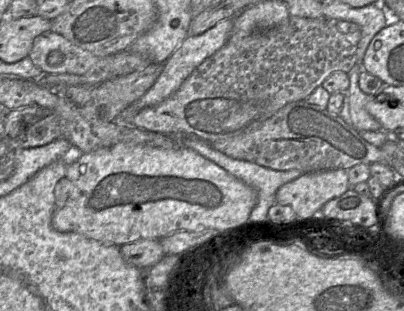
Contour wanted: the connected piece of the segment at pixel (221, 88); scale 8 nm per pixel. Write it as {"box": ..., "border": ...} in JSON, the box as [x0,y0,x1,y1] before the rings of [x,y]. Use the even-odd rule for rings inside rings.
{"box":[123,16,356,142],"border":[[[290,16],[289,19],[284,22],[283,24],[276,26],[274,28],[264,30],[264,31],[258,31],[254,32],[250,35],[247,36],[242,36],[242,35],[231,35],[227,42],[217,51],[215,52],[212,56],[206,58],[197,68],[193,70],[193,72],[184,80],[184,82],[181,84],[181,86],[178,88],[177,91],[175,91],[171,96],[169,96],[167,99],[162,101],[161,103],[151,106],[151,107],[146,107],[141,109],[138,113],[136,113],[132,118],[130,118],[130,125],[123,125],[123,126],[135,126],[140,129],[145,129],[148,131],[154,131],[154,132],[159,132],[163,134],[185,134],[187,136],[194,136],[198,137],[201,140],[204,140],[206,142],[214,142],[217,140],[225,139],[234,135],[237,135],[239,133],[242,133],[246,130],[252,130],[254,128],[257,128],[258,126],[261,125],[263,121],[271,117],[275,112],[277,112],[280,108],[285,106],[286,104],[294,101],[299,101],[299,100],[305,100],[312,92],[313,90],[322,85],[322,83],[333,73],[335,72],[344,72],[347,73],[350,71],[352,67],[356,65],[356,45],[351,44],[343,34],[341,34],[335,27],[335,23],[332,20],[327,20],[325,18],[320,18],[320,19],[308,19],[308,18],[300,18],[300,17],[294,17]]]}

